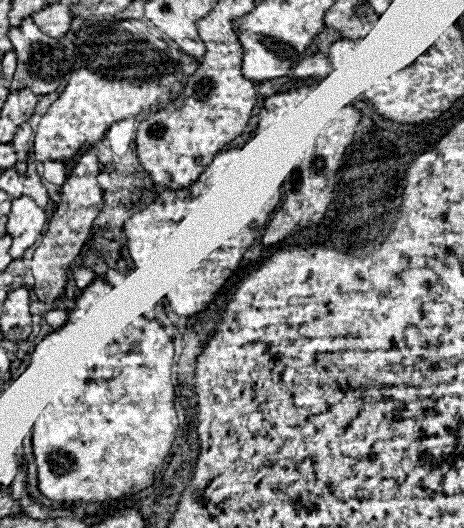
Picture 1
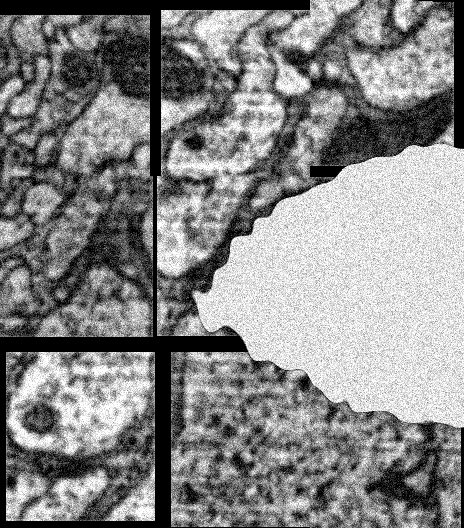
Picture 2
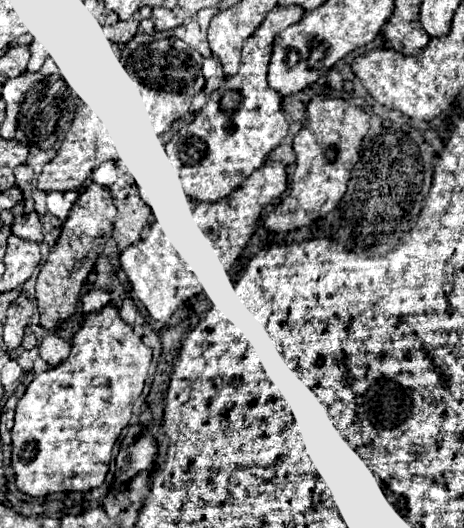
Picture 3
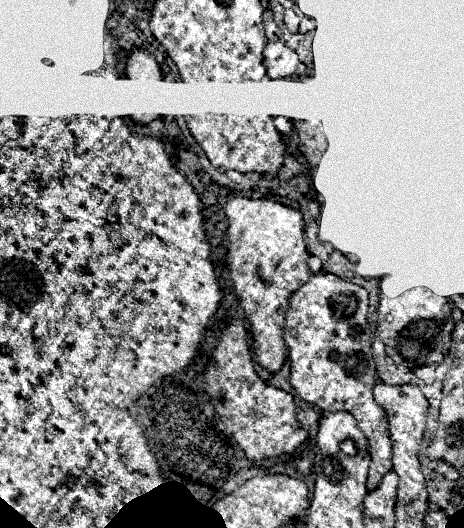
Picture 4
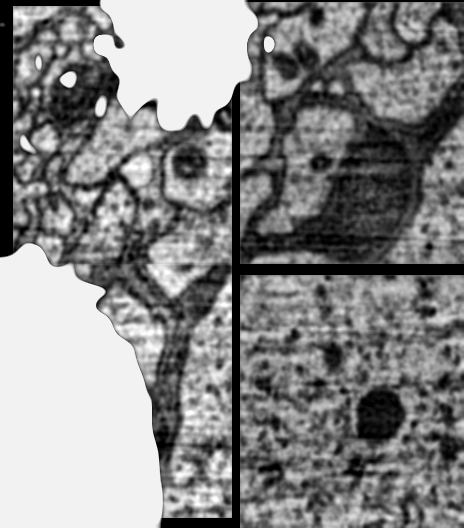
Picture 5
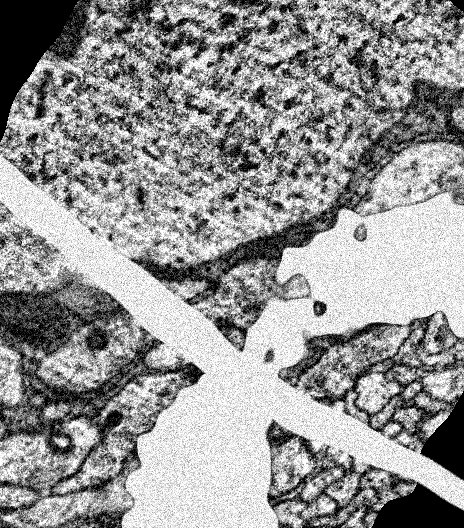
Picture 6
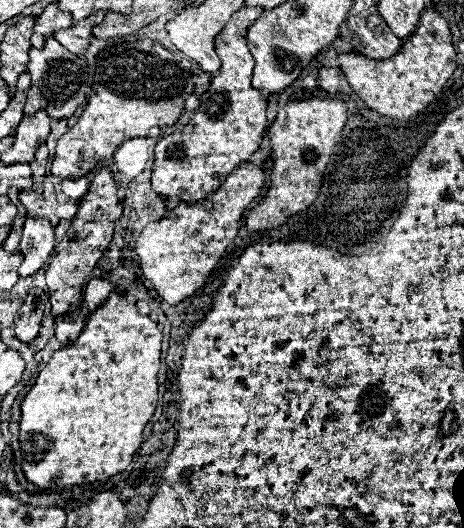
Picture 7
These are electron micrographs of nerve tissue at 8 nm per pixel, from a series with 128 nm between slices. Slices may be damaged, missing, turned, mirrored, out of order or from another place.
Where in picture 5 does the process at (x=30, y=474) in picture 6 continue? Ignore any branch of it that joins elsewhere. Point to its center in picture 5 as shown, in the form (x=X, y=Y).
(x=303, y=45)

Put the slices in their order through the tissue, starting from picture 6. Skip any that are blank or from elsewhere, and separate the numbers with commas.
6, 2, 1, 7, 5, 3, 4

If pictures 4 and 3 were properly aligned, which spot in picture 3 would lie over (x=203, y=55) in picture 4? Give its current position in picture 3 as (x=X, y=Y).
(x=92, y=420)

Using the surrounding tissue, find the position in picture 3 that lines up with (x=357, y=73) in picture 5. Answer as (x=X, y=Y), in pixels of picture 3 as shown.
(x=368, y=60)

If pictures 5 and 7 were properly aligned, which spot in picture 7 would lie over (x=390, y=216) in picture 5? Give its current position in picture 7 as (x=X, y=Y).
(x=383, y=215)

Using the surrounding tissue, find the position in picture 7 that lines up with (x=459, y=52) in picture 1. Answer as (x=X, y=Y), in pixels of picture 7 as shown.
(x=439, y=33)

